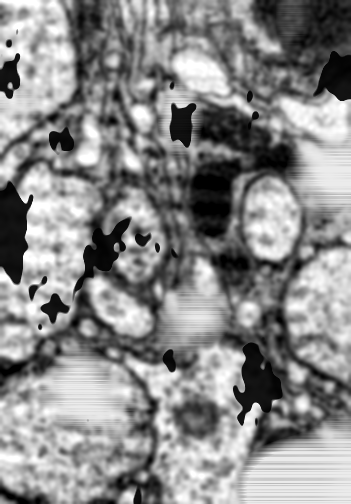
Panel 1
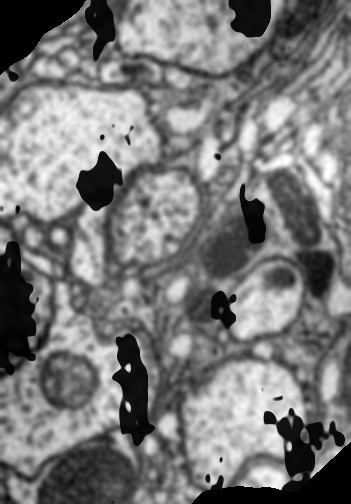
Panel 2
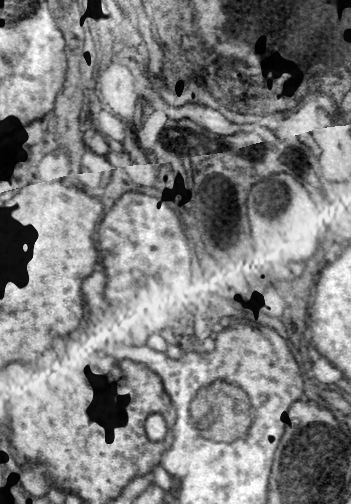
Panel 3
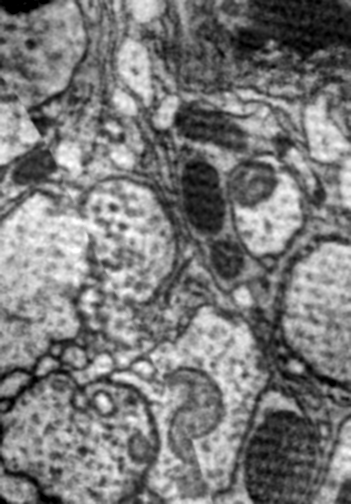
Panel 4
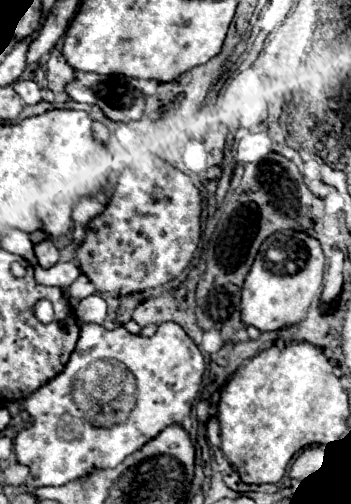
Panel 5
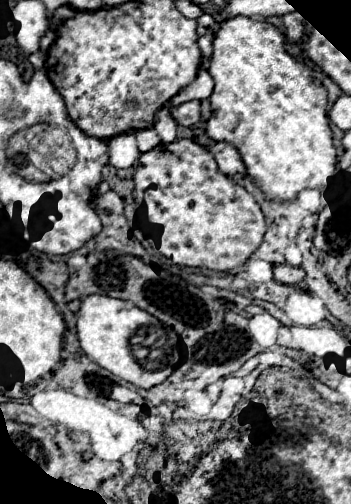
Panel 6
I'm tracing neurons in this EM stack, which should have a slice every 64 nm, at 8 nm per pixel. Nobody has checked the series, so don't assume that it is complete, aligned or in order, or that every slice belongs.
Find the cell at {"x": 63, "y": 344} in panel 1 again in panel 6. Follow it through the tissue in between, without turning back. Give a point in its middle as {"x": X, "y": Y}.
{"x": 186, "y": 113}

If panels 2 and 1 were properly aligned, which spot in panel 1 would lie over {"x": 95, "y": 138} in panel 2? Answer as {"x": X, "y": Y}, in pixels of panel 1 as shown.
{"x": 37, "y": 234}

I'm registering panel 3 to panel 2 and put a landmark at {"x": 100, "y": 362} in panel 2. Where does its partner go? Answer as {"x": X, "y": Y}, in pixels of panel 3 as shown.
{"x": 230, "y": 376}

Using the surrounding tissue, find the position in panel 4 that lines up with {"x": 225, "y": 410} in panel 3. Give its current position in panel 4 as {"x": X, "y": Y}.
{"x": 192, "y": 400}

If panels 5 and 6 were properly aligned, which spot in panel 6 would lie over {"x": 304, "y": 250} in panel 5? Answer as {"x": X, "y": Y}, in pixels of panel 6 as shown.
{"x": 156, "y": 369}

